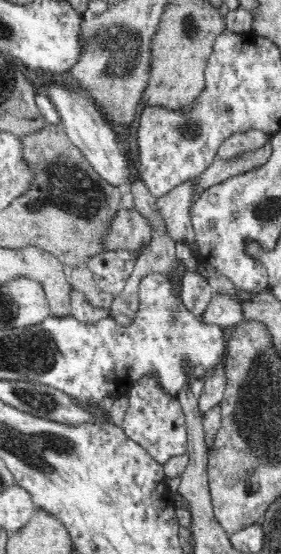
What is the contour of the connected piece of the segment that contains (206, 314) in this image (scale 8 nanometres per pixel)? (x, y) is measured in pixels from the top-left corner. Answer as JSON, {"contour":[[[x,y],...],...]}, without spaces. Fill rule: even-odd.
{"contour":[[[234,286],[234,294],[220,294],[216,292],[212,300],[201,314],[201,322],[220,328],[238,324],[243,320],[242,305],[251,299],[256,292],[246,292]]]}

